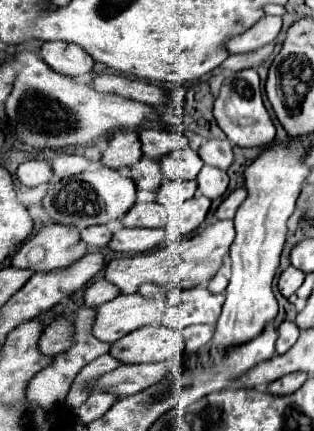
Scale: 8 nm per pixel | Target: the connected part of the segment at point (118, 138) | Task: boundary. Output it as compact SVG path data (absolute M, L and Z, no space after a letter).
M119 131L111 137L107 151L101 161L109 167L123 167L127 163L135 163L141 157L141 143L135 131Z

